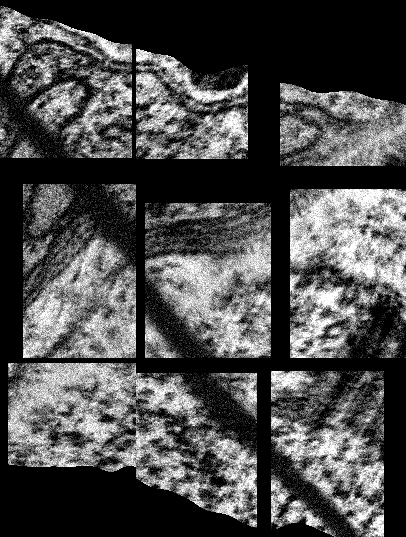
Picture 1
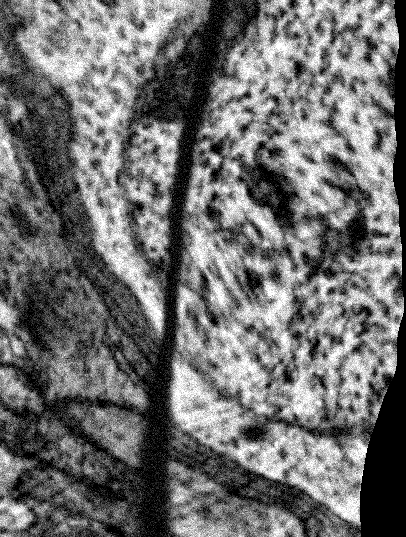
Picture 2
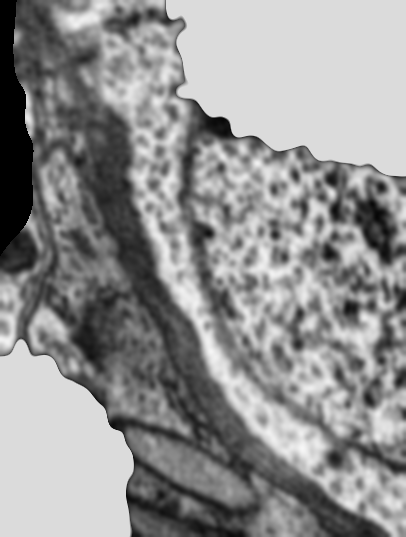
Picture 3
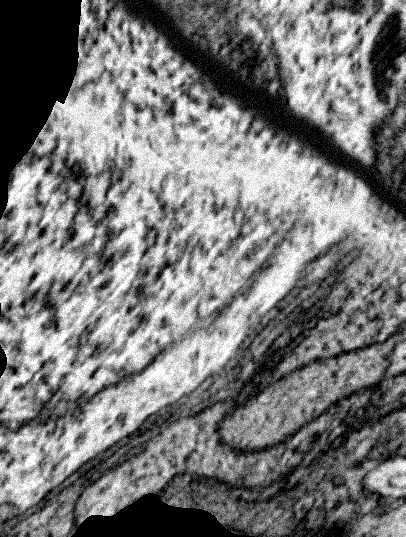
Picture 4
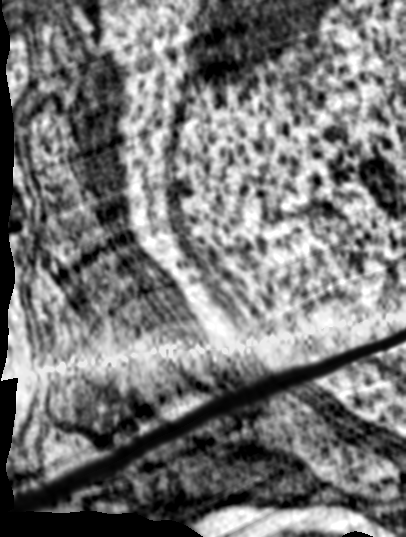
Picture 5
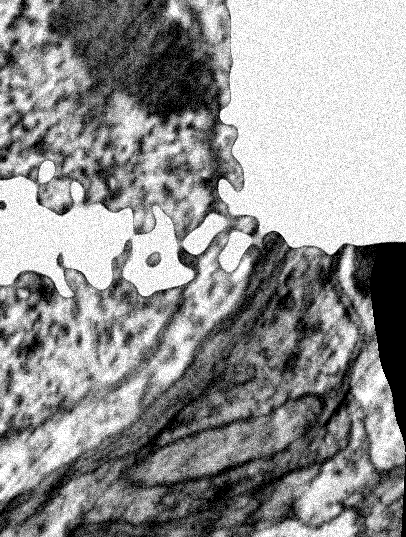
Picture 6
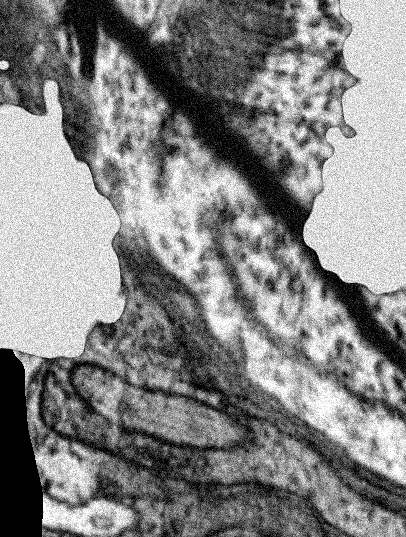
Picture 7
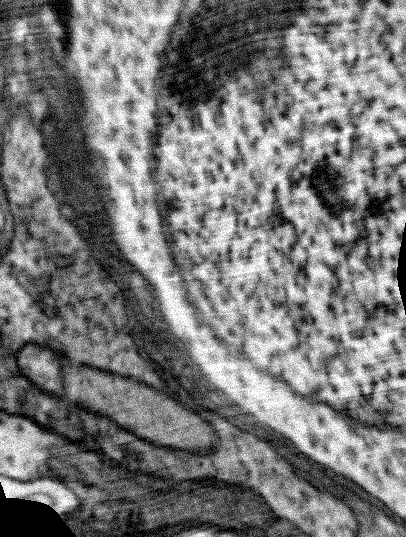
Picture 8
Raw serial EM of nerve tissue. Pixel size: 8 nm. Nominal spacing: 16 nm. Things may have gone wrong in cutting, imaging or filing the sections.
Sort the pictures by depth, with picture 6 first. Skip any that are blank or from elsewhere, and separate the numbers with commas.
6, 7, 1, 4, 8, 5, 3, 2

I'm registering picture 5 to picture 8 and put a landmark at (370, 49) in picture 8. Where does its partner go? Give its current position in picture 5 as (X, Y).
(400, 34)

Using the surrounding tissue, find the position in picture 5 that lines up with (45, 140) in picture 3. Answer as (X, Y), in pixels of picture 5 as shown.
(38, 90)

